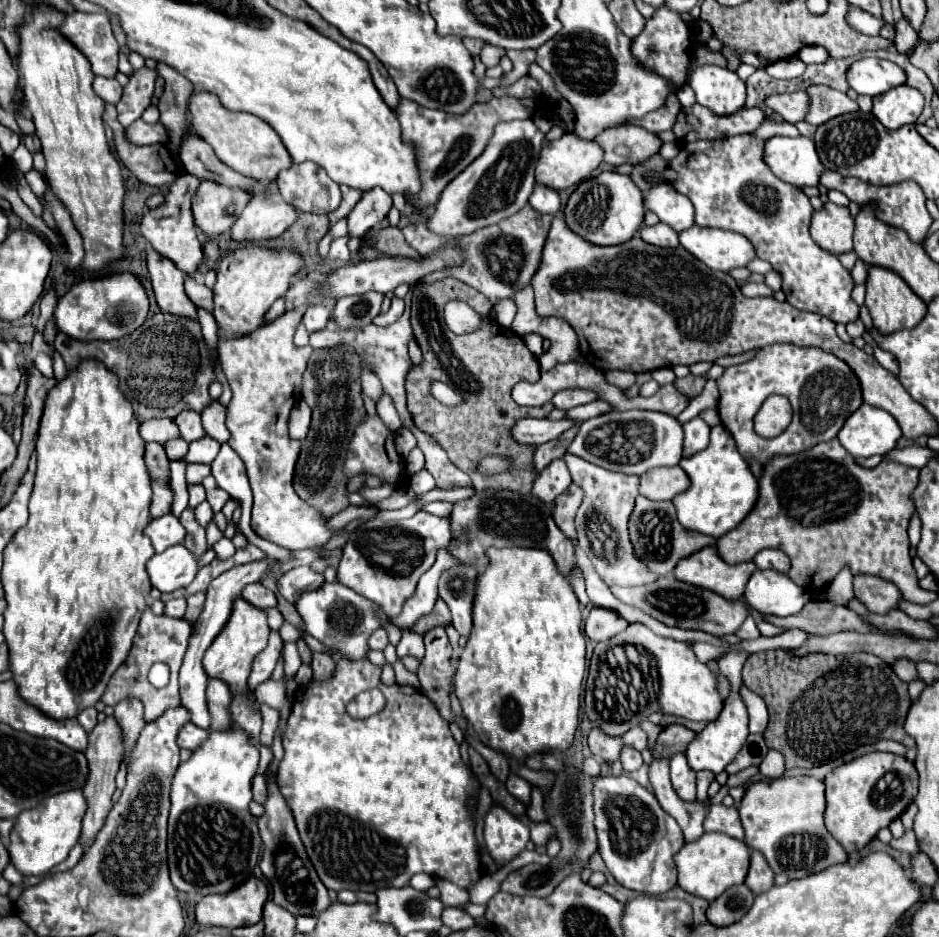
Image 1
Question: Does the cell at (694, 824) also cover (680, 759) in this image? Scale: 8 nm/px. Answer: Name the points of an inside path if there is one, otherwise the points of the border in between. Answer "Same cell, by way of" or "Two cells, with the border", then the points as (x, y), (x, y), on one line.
Two cells, with the border (668, 759), (669, 778), (672, 782), (673, 788), (676, 790), (677, 796), (680, 796), (681, 800), (684, 801), (695, 801), (697, 799)

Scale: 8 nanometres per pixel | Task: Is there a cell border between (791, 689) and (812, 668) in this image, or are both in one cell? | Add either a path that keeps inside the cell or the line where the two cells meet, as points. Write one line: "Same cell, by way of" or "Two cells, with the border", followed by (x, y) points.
Same cell, by way of (806, 682)

